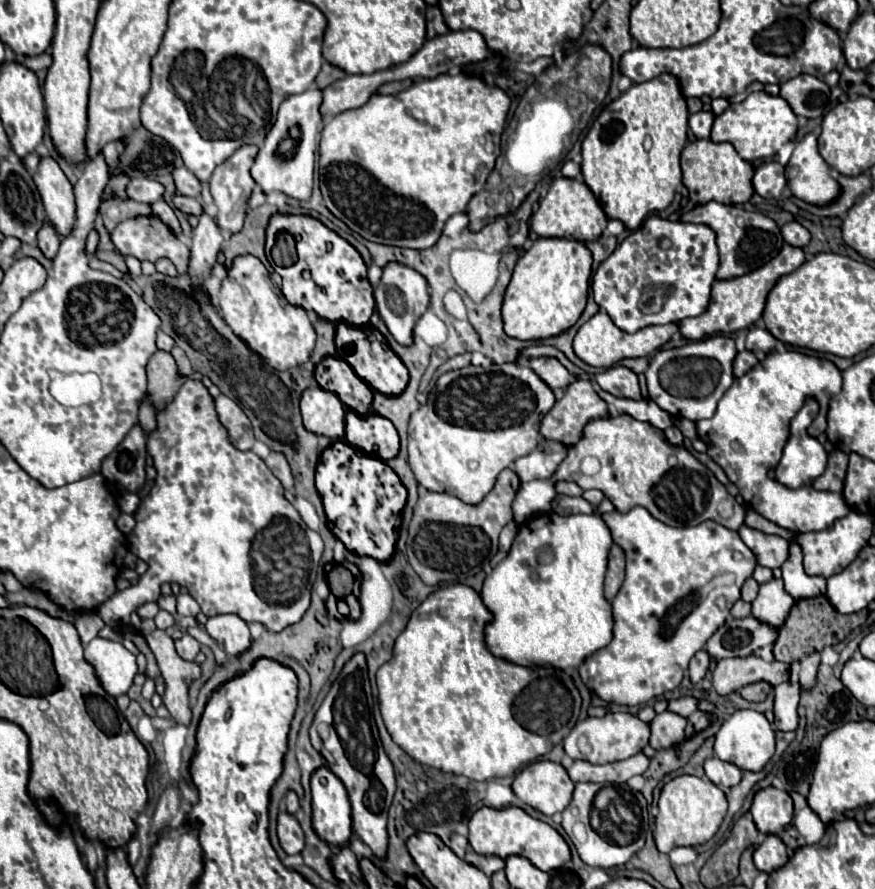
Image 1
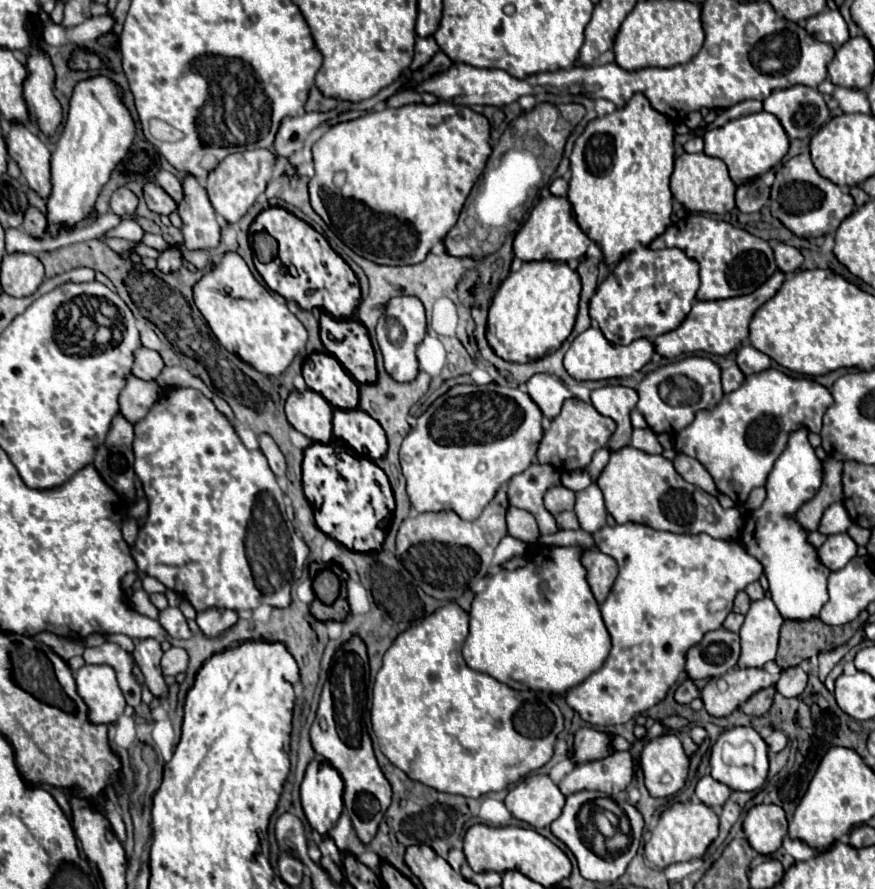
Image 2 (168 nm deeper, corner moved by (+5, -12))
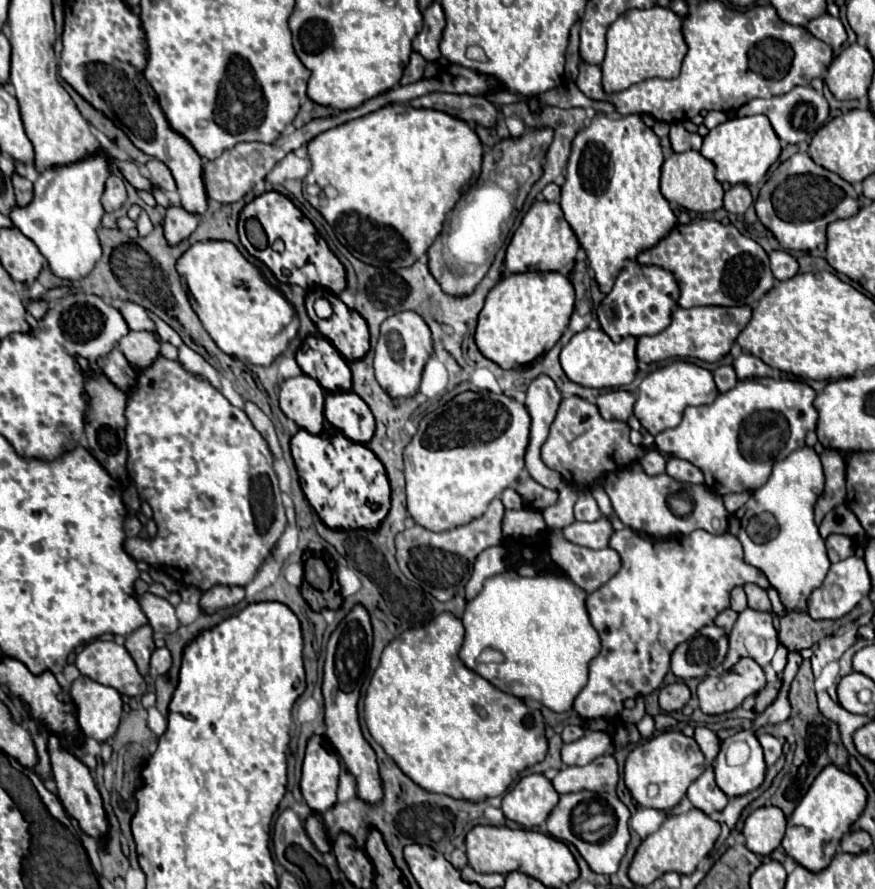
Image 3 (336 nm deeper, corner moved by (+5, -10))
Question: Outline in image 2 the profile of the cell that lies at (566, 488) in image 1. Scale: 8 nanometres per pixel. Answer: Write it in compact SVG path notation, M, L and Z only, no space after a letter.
M552 486L548 488L548 492L544 494L544 506L550 514L558 514L558 512L564 512L564 510L572 510L574 508L574 492L568 490L566 486Z

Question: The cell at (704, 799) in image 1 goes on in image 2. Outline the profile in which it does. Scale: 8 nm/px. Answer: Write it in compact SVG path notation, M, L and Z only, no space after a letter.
M702 802L674 804L662 812L658 826L652 830L652 836L644 846L644 856L658 868L666 868L674 862L688 862L694 858L702 858L706 848L712 844L716 836L718 836L718 816L708 806L704 806Z

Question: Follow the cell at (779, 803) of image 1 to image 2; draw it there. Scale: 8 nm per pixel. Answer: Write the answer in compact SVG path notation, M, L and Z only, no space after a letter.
M758 804L744 818L744 834L750 846L760 854L772 854L782 846L788 822L786 814L776 804Z

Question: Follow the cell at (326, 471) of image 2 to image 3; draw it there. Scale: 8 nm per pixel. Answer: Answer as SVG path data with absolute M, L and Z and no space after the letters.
M298 430L290 444L300 486L320 520L332 530L364 528L376 532L390 510L390 484L382 462L372 450L344 438L338 430L326 430L318 436Z

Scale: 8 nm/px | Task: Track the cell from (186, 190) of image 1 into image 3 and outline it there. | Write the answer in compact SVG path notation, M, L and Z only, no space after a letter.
M150 160L150 162L146 164L146 168L148 168L148 172L150 172L150 180L152 180L158 188L170 190L170 192L176 190L176 182L174 182L168 166L164 166L164 162L160 162L160 160Z

